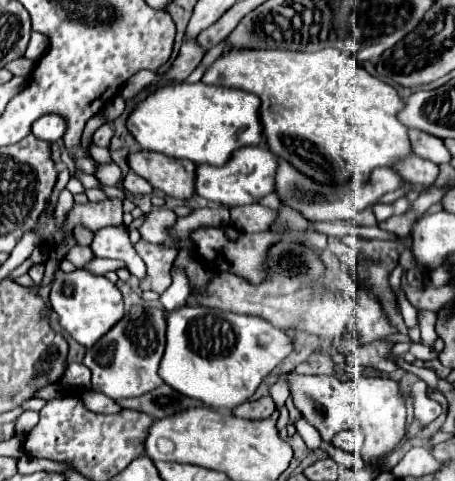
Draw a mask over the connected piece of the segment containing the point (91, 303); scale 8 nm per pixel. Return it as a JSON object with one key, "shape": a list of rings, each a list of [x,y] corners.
{"shape":[[[76,269],[72,273],[56,271],[50,289],[50,305],[60,317],[60,325],[84,347],[92,347],[118,319],[124,315],[122,293],[104,275],[94,275],[86,269]]]}

